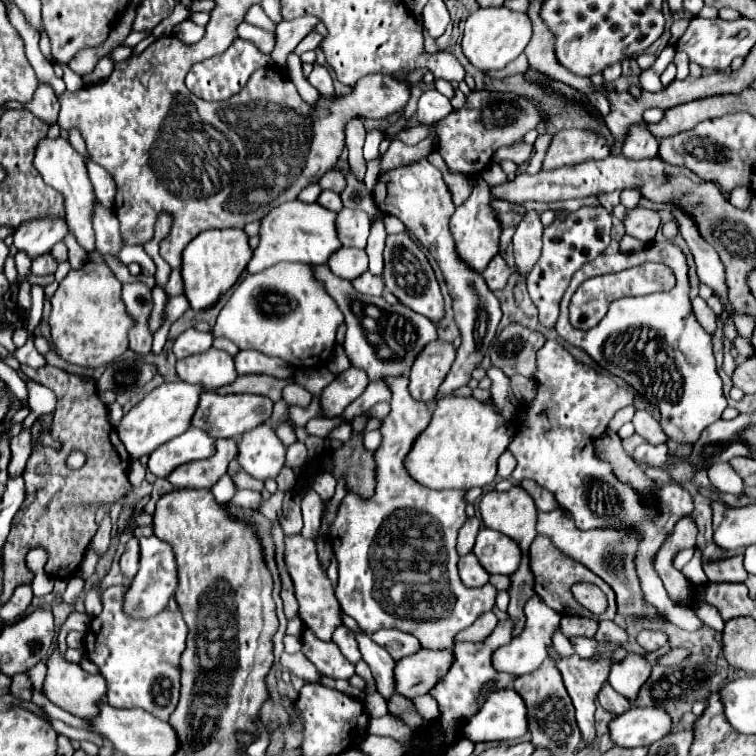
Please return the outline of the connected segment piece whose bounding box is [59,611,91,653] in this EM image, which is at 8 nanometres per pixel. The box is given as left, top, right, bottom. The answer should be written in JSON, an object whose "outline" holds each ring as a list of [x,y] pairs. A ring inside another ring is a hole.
{"outline":[[[74,611],[66,619],[62,629],[59,632],[59,651],[65,653],[68,646],[66,643],[66,637],[68,632],[72,630],[87,631],[90,625],[90,618],[84,613],[78,613]],[[85,625],[85,628],[84,628]]]}

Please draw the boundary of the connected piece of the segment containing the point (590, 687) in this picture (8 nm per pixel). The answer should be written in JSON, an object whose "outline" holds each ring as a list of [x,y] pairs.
{"outline":[[[549,647],[549,657],[555,661],[561,677],[563,677],[563,683],[565,683],[565,689],[569,693],[569,697],[573,699],[573,705],[575,705],[575,711],[577,711],[577,725],[581,729],[581,737],[583,737],[583,745],[585,747],[593,747],[593,739],[595,739],[595,719],[593,719],[593,713],[595,713],[595,697],[599,693],[599,689],[603,687],[603,683],[607,681],[609,677],[609,669],[615,661],[621,661],[625,659],[625,651],[619,649],[615,651],[609,659],[601,659],[601,661],[585,661],[577,655],[569,655],[569,657],[561,657],[555,647]]]}

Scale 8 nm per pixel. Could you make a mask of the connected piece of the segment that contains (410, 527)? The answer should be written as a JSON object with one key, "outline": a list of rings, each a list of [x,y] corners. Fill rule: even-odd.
{"outline":[[[405,375],[383,377],[383,381],[391,391],[391,413],[383,419],[383,443],[375,453],[375,495],[371,499],[361,499],[355,493],[347,493],[329,529],[331,545],[339,561],[339,583],[335,595],[341,603],[343,613],[353,617],[359,627],[369,635],[383,627],[395,627],[417,637],[423,649],[451,649],[453,637],[461,629],[467,629],[481,613],[493,609],[497,589],[491,583],[479,589],[469,589],[457,575],[459,555],[455,543],[459,527],[463,525],[463,521],[467,521],[467,491],[427,489],[419,485],[405,469],[407,453],[431,421],[431,407],[411,397],[409,379]],[[407,537],[443,537],[443,541],[433,547],[437,551],[427,557],[427,561],[431,559],[429,565],[439,565],[439,581],[435,581],[435,577],[429,581],[425,573],[419,573],[415,569],[397,569],[395,561],[387,557],[383,541],[397,539],[399,543],[403,543],[401,539]]]}

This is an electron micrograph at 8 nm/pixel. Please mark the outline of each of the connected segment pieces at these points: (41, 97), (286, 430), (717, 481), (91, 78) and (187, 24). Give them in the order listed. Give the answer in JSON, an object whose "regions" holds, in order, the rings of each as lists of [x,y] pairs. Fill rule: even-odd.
{"regions":[[[[39,83],[35,89],[35,95],[29,103],[19,103],[17,101],[9,101],[2,105],[6,110],[23,110],[27,109],[37,115],[39,119],[47,121],[49,125],[53,125],[57,121],[59,115],[59,103],[57,103],[57,95],[53,93],[51,85],[47,83]]],[[[286,424],[278,426],[276,434],[285,446],[290,446],[297,441],[295,432]]],[[[719,463],[719,465],[713,465],[709,471],[709,481],[715,489],[719,489],[721,493],[731,493],[735,497],[745,497],[745,485],[743,485],[743,479],[731,469],[729,463]]],[[[105,55],[103,59],[99,59],[99,63],[97,63],[97,67],[93,69],[93,73],[89,75],[83,75],[81,79],[83,79],[83,83],[85,85],[91,85],[91,83],[99,83],[99,81],[105,81],[109,75],[111,75],[111,69],[113,69],[113,61]]],[[[186,19],[174,29],[174,35],[187,44],[199,41],[204,34],[205,27],[196,25],[190,19]]]]}

